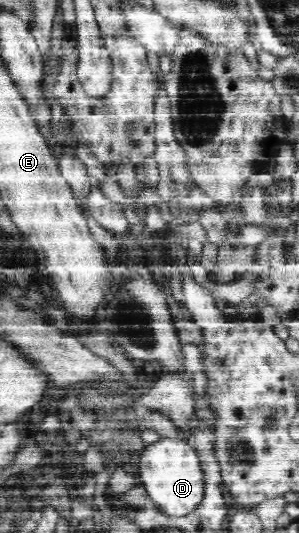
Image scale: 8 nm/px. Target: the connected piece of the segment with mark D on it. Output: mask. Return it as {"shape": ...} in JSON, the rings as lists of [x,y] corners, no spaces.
{"shape":[[[160,438],[146,446],[138,464],[141,483],[151,500],[163,513],[171,517],[184,517],[195,512],[203,503],[206,494],[206,476],[202,465],[202,456],[198,448],[188,440]]]}

